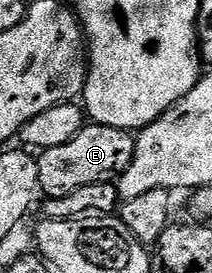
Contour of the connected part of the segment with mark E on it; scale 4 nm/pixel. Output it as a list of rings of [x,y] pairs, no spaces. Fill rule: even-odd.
[[[85,124],[84,129],[70,139],[70,143],[50,147],[39,154],[39,192],[44,193],[45,198],[61,197],[70,195],[70,191],[78,191],[78,187],[90,187],[90,183],[115,182],[126,171],[126,167],[130,167],[135,146],[136,138],[127,129]]]

